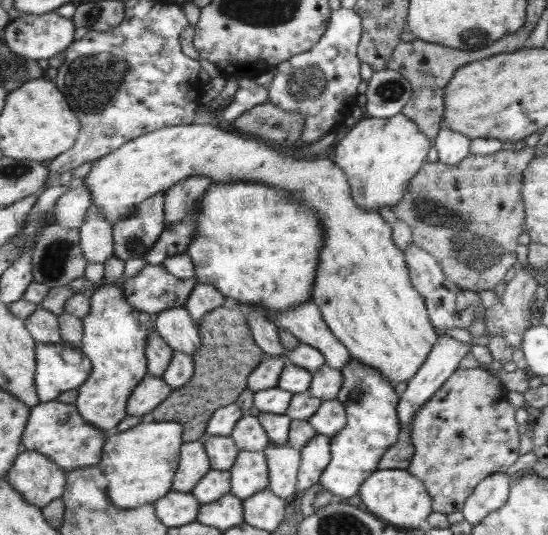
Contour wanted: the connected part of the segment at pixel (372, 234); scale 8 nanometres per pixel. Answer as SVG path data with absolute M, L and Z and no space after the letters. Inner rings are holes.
M191 123L168 126L141 135L104 158L94 161L82 186L90 190L91 204L96 204L102 215L115 224L130 218L137 211L137 205L148 197L164 193L178 182L184 182L194 175L206 175L214 183L266 183L268 187L278 187L280 191L296 195L304 207L310 207L314 215L322 219L322 227L326 227L326 247L322 247L322 271L318 271L318 287L314 287L311 301L321 309L329 330L345 344L352 357L380 370L385 380L390 379L395 383L408 381L425 365L434 345L438 343L439 336L429 319L425 298L410 281L405 252L390 237L390 225L379 213L366 211L356 201L352 201L348 176L334 163L329 152L316 155L312 159L302 159L296 153L282 151L274 144L220 129L219 125Z

